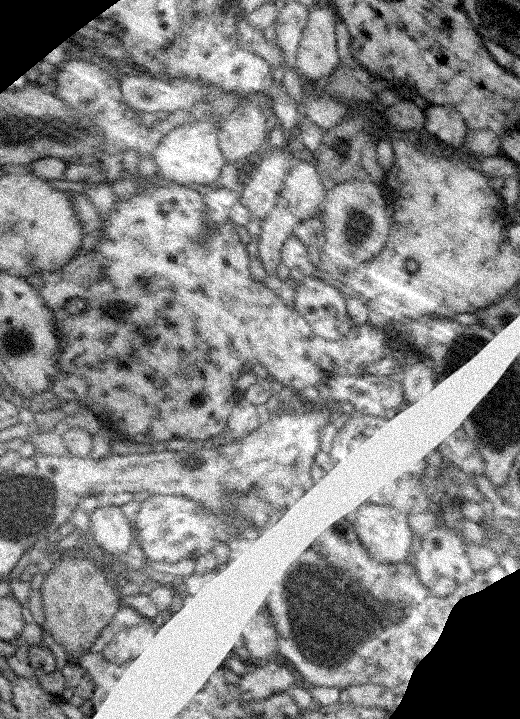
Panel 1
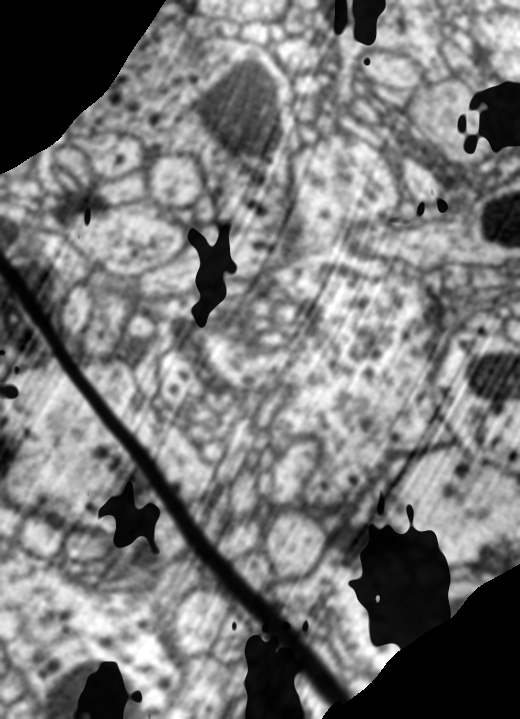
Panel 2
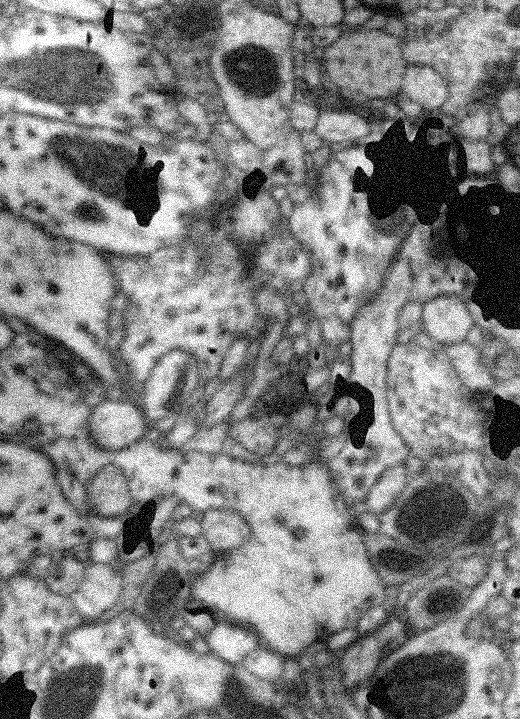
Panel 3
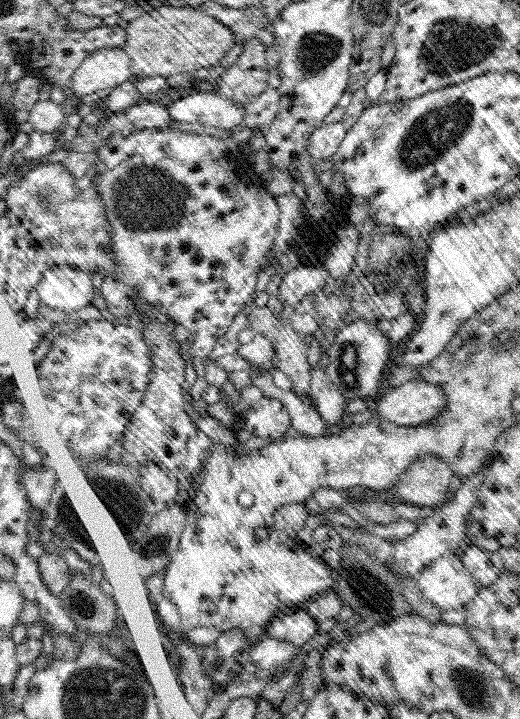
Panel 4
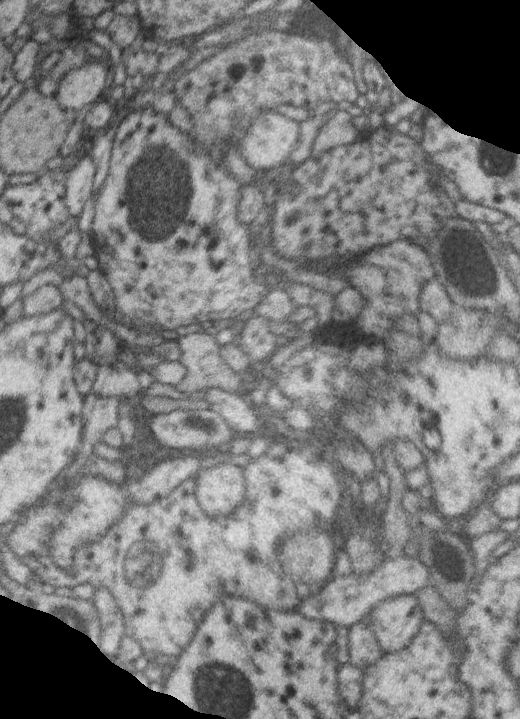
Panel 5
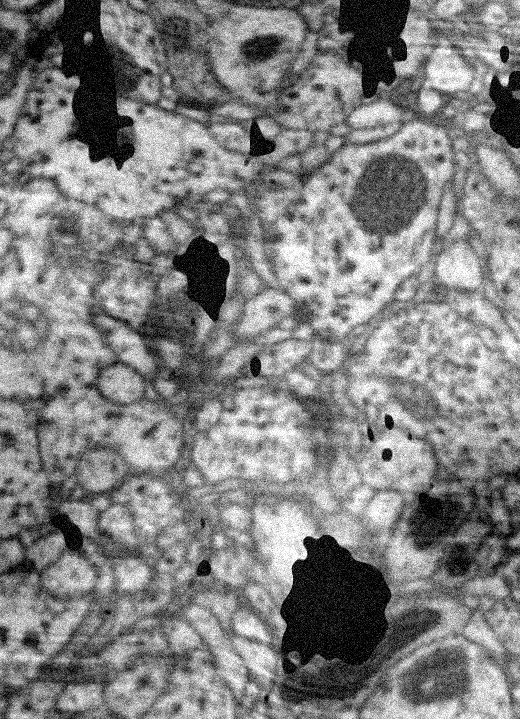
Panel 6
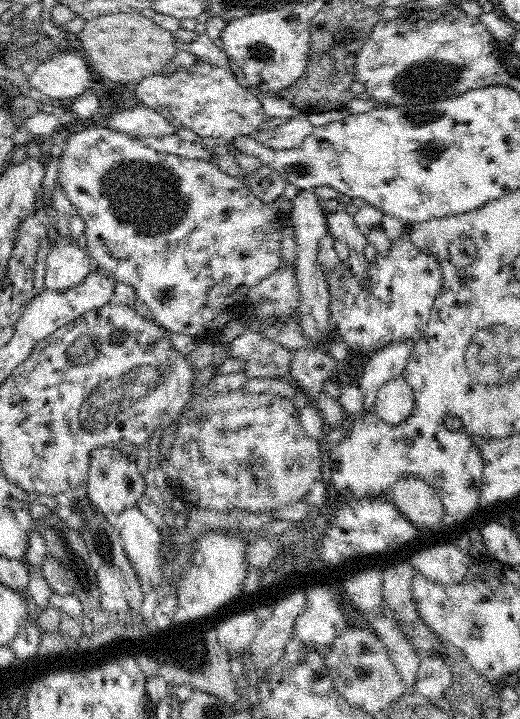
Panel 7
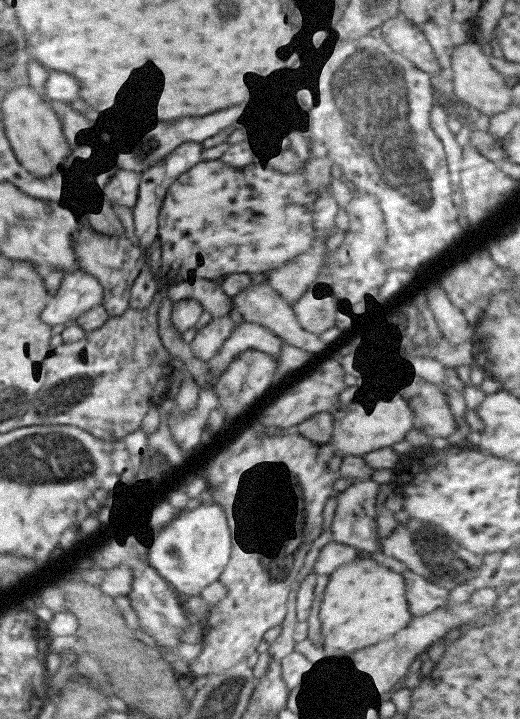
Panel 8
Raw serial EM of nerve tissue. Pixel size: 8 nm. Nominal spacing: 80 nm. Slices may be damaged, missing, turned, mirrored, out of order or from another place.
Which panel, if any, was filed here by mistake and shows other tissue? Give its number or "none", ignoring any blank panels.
8

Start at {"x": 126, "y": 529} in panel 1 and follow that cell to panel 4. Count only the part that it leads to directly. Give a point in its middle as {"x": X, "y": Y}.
{"x": 211, "y": 108}

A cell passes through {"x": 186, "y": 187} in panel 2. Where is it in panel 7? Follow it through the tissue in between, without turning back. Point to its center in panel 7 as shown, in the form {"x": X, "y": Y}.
{"x": 67, "y": 265}

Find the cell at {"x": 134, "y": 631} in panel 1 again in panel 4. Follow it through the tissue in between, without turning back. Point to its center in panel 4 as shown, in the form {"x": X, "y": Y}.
{"x": 106, "y": 70}

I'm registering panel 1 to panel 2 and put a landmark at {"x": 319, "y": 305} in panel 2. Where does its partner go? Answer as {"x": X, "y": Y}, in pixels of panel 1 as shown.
{"x": 225, "y": 402}

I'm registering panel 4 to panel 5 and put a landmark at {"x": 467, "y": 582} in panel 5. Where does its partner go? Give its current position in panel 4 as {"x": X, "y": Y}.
{"x": 389, "y": 621}

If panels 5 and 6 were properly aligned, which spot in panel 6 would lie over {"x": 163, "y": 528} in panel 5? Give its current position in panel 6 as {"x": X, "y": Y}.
{"x": 60, "y": 345}

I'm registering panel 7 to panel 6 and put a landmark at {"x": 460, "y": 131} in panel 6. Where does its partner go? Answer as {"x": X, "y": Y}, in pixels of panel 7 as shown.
{"x": 58, "y": 140}

